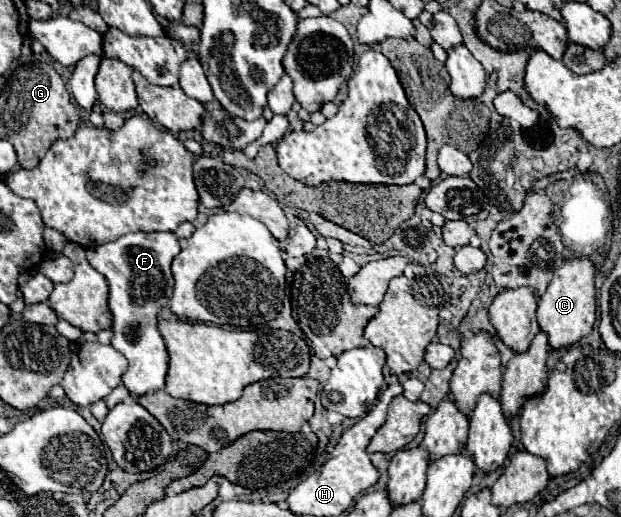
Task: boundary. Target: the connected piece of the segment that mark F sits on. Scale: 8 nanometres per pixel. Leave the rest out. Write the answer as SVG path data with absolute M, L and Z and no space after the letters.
M169 231L127 233L117 241L85 251L89 265L109 283L109 307L113 313L115 333L111 345L123 353L129 363L121 379L133 397L141 397L165 387L169 357L165 341L157 331L157 315L169 303L173 293L171 261L179 251L179 239Z

